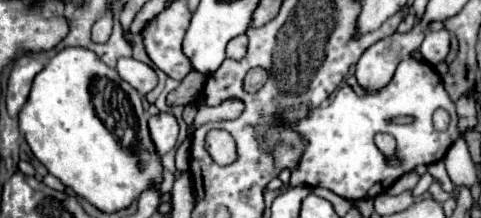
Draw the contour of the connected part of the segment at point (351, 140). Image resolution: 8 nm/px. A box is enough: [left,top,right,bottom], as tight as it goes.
[272,57,460,201]

